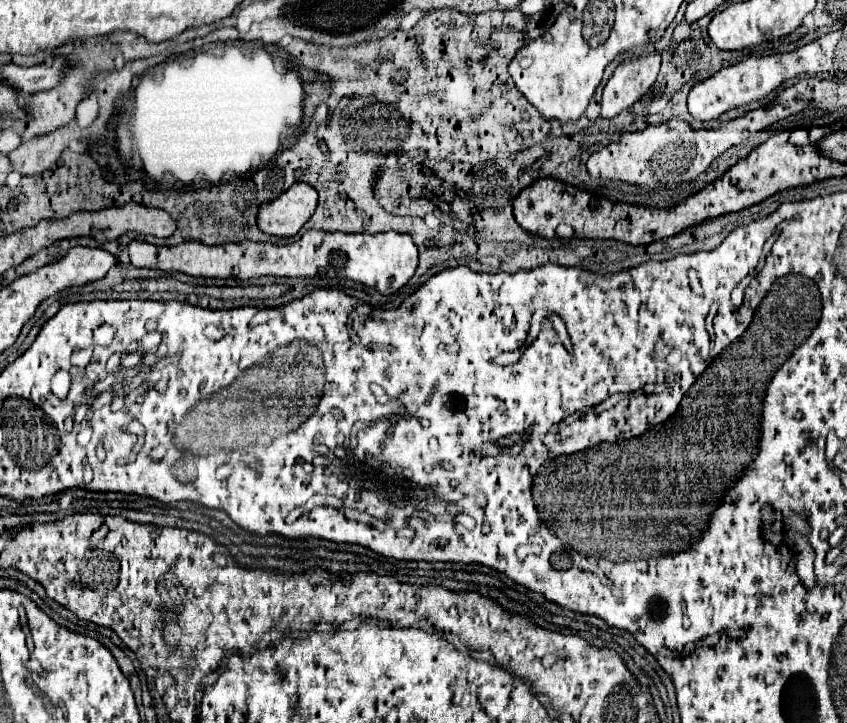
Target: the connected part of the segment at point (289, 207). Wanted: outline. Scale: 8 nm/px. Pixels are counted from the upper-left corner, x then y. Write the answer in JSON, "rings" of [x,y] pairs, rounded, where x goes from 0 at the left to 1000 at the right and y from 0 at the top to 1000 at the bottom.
{"rings":[[[359,252],[345,254],[326,277],[305,290],[305,315],[321,326],[347,326],[373,290],[375,266]]]}

